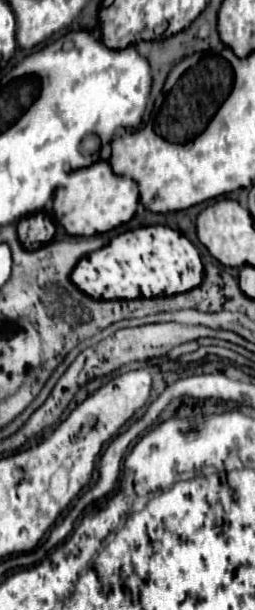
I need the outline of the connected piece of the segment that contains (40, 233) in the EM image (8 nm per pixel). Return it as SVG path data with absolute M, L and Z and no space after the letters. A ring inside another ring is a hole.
M34 213L18 221L18 239L22 247L26 245L46 245L54 237L54 221L48 213Z

